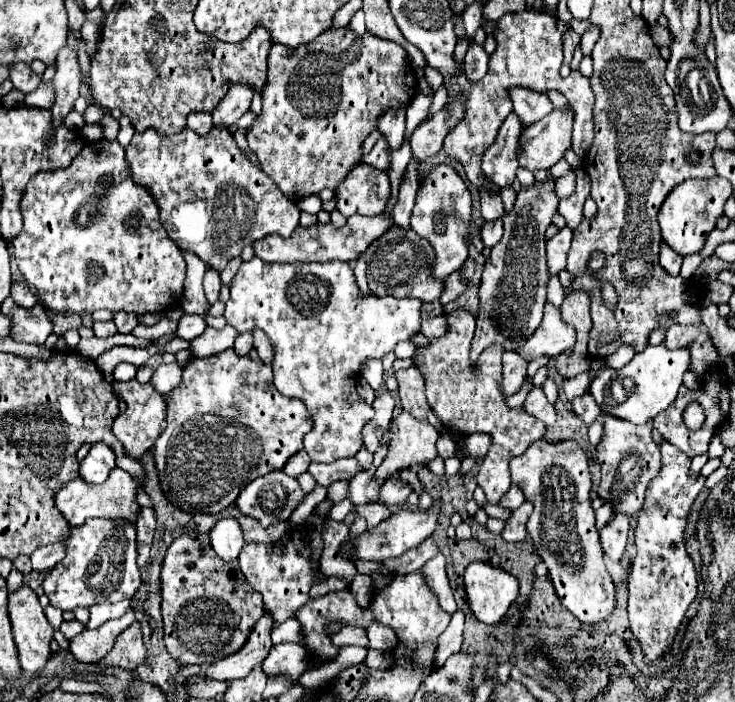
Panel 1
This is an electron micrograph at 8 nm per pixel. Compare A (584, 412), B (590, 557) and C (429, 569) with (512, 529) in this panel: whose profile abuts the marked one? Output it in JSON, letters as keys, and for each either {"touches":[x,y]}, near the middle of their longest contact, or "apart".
{"A":"apart","B":{"touches":[529,517]},"C":"apart"}

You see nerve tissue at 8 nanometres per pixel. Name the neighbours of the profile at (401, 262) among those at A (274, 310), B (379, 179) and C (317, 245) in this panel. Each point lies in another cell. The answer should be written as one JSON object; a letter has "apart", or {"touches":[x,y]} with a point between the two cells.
{"A":{"touches":[396,297]},"B":"apart","C":{"touches":[378,237]}}

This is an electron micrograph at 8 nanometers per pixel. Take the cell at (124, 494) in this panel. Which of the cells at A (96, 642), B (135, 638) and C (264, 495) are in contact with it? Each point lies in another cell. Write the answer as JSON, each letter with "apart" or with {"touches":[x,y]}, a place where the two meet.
{"A":"apart","B":"apart","C":"apart"}

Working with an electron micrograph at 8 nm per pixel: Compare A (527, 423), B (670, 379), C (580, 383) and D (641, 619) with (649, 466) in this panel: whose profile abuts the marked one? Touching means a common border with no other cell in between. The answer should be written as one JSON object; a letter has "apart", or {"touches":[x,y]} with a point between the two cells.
{"A":"apart","B":{"touches":[626,420]},"C":"apart","D":{"touches":[651,481]}}

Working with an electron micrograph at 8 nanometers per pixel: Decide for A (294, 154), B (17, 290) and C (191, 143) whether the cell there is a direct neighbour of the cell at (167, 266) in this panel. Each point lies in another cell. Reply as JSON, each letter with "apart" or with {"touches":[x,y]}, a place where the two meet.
{"A":"apart","B":{"touches":[31,288]},"C":{"touches":[152,199]}}

